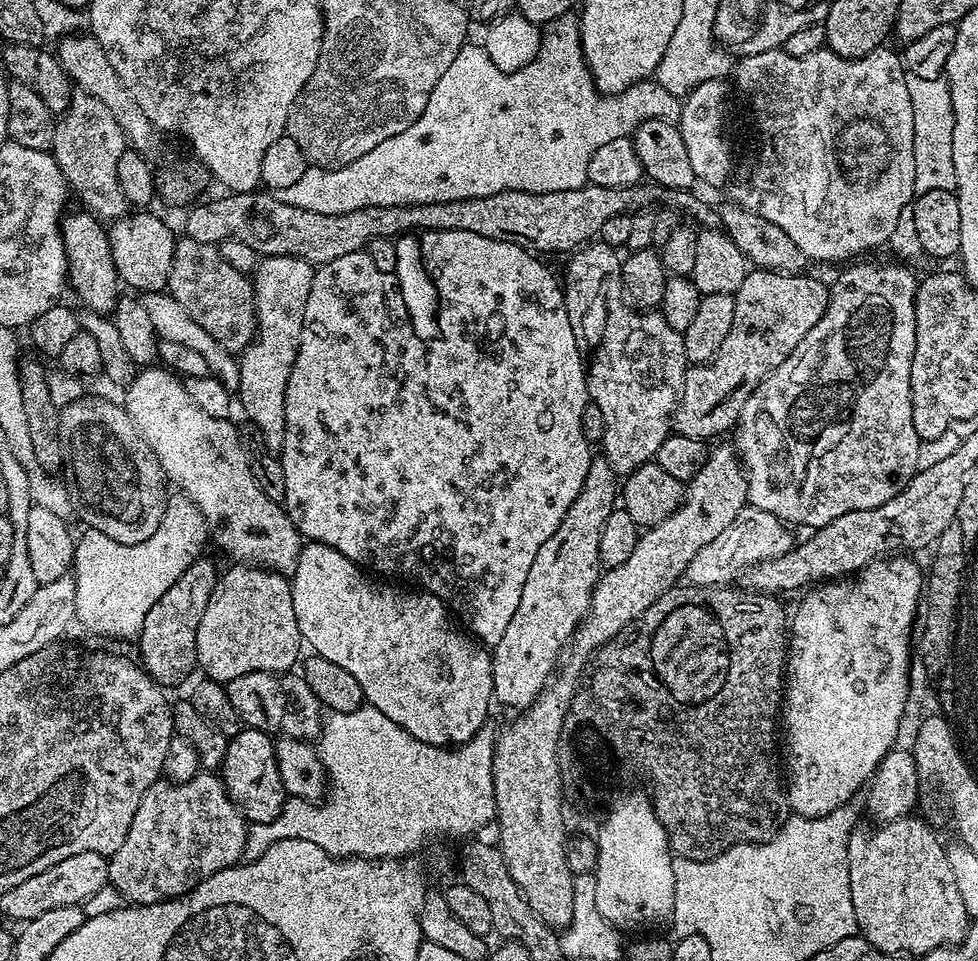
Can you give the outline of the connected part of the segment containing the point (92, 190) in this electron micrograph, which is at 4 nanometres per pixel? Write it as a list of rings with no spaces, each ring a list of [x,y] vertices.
[[[77,91],[70,106],[56,120],[51,149],[52,156],[68,183],[71,195],[81,200],[83,207],[104,222],[128,215],[130,205],[122,186],[118,186],[118,158],[122,158],[126,141],[122,126],[114,122],[110,106],[90,94]]]

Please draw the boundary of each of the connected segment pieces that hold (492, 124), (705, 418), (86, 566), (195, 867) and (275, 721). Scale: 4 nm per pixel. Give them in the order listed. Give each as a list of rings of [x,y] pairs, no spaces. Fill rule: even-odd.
[[[572,14],[558,17],[543,29],[538,54],[517,72],[498,70],[483,47],[466,46],[450,62],[446,74],[438,78],[424,113],[402,134],[378,142],[370,154],[362,154],[362,158],[341,168],[308,167],[294,186],[279,189],[279,198],[302,210],[329,216],[363,208],[486,198],[510,190],[530,194],[578,190],[588,183],[588,163],[600,146],[600,136],[572,136],[572,72],[580,68],[583,57],[580,22]]]
[[[752,270],[735,293],[734,326],[722,342],[722,350],[707,364],[689,367],[680,400],[676,403],[674,428],[681,436],[705,442],[711,436],[731,433],[740,421],[746,398],[814,330],[828,309],[827,283],[809,274],[785,274]]]
[[[172,494],[164,511],[162,522],[146,542],[137,544],[119,544],[114,538],[106,538],[98,530],[88,528],[79,533],[75,541],[76,553],[72,556],[74,579],[76,581],[76,620],[84,628],[89,628],[96,636],[113,636],[116,640],[128,640],[139,637],[146,614],[194,561],[201,559],[204,540],[209,539],[208,524],[202,518],[198,506],[188,496]]]
[[[201,770],[197,772],[194,778],[190,778],[190,782],[182,782],[181,784],[173,784],[171,782],[157,782],[150,785],[146,790],[146,794],[142,794],[142,802],[138,802],[138,810],[134,810],[134,822],[130,822],[130,830],[126,834],[126,842],[122,842],[122,846],[118,846],[118,850],[113,852],[108,861],[108,884],[119,890],[121,896],[129,905],[137,904],[156,904],[165,898],[173,896],[183,896],[200,885],[201,880],[210,878],[216,872],[222,871],[224,868],[231,868],[244,855],[244,844],[247,842],[249,825],[244,819],[244,813],[236,807],[236,803],[228,797],[228,792],[224,788],[224,782],[219,775],[213,774],[211,771]]]
[[[255,672],[227,681],[228,697],[238,710],[241,725],[257,728],[277,737],[289,736],[299,740],[315,741],[320,735],[322,705],[320,699],[300,674]]]

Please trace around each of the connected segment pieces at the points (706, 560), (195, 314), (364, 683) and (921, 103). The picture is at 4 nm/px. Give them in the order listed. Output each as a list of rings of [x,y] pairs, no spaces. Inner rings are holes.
[[[746,506],[738,518],[734,518],[734,522],[730,522],[730,526],[726,526],[718,538],[714,538],[714,542],[702,546],[702,550],[694,554],[686,573],[687,583],[692,586],[731,585],[735,576],[736,579],[743,577],[754,565],[778,558],[792,549],[792,532],[793,529],[774,514]]]
[[[188,236],[177,239],[166,291],[186,309],[186,314],[190,314],[194,322],[198,322],[198,326],[202,326],[202,330],[206,330],[206,334],[210,334],[210,338],[214,338],[214,342],[218,342],[230,353],[243,352],[244,347],[256,334],[256,299],[253,281],[245,273],[234,270],[234,266],[230,266],[226,258],[222,258],[217,245],[196,242]]]
[[[305,543],[300,549],[298,566],[290,577],[292,601],[294,602],[294,618],[298,618],[298,630],[303,643],[307,647],[309,644],[312,647],[311,651],[315,655],[326,658],[330,662],[338,662],[338,666],[342,666],[342,670],[348,671],[349,674],[354,674],[354,678],[358,678],[358,686],[362,686],[365,701],[371,707],[382,710],[382,714],[386,714],[386,718],[390,718],[390,722],[402,726],[402,730],[406,730],[414,738],[418,738],[427,744],[439,744],[441,746],[465,744],[467,740],[474,738],[474,734],[489,719],[488,707],[493,707],[494,704],[492,695],[492,658],[489,649],[473,639],[467,631],[457,627],[444,601],[437,598],[434,593],[423,590],[403,592],[400,588],[391,588],[388,585],[391,583],[381,582],[379,579],[376,579],[377,581],[371,580],[371,578],[376,579],[369,575],[360,565],[350,562],[350,558],[338,554],[338,550],[334,550],[325,544]]]
[[[908,76],[910,102],[914,110],[914,186],[917,193],[930,190],[953,191],[954,178],[954,106],[950,102],[947,79]]]

